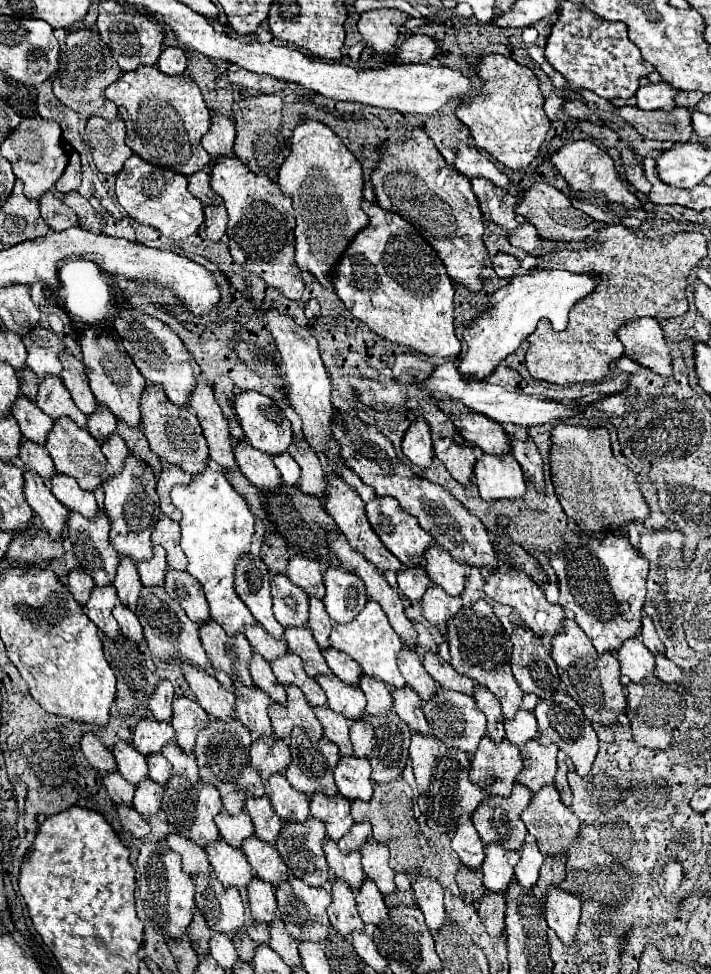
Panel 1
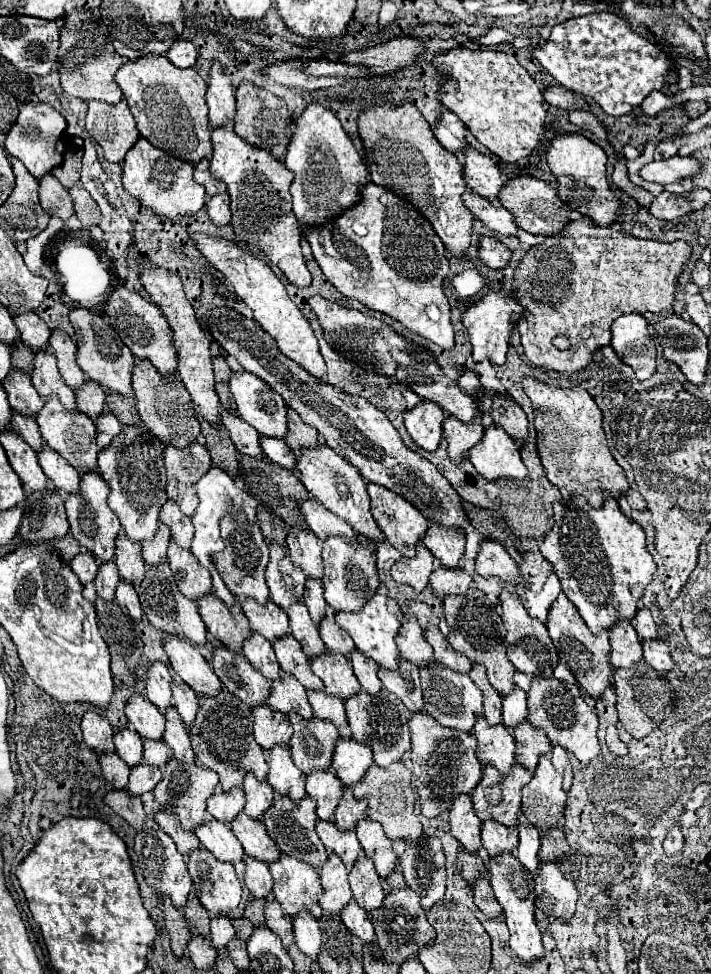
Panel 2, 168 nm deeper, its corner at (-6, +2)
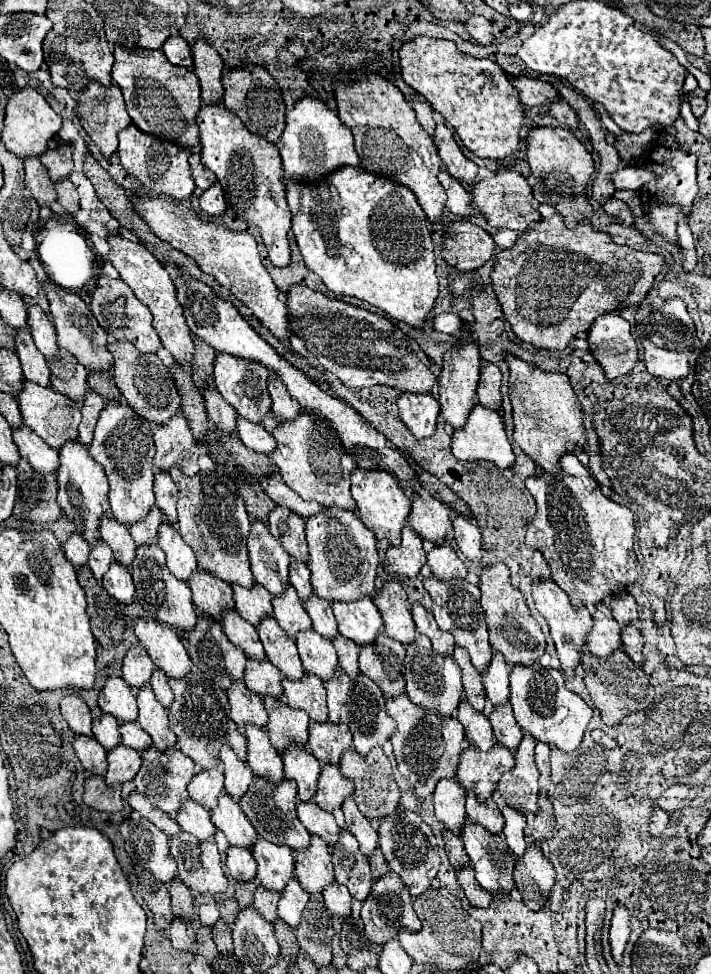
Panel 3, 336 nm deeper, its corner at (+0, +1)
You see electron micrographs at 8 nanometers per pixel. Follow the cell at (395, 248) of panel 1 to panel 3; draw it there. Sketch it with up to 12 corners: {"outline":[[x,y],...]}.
{"outline":[[356,167],[288,185],[332,293],[424,329],[438,297],[410,189]]}

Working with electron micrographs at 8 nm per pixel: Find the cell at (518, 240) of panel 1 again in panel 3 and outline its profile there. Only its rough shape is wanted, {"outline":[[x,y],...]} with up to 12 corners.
{"outline":[[440,171],[448,193],[448,211],[460,217],[480,215],[472,193],[454,177]]}

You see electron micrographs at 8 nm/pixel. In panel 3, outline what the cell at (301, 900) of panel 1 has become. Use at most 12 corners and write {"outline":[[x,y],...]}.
{"outline":[[258,839],[258,883],[282,895],[296,877],[292,849]]}

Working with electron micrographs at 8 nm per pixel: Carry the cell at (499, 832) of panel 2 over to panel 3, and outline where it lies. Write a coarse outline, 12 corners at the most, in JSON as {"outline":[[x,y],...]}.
{"outline":[[466,797],[466,815],[490,833],[502,833],[504,817],[494,799]]}

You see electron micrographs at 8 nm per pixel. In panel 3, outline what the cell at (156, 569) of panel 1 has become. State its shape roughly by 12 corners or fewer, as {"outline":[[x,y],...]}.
{"outline":[[156,507],[144,521],[132,525],[136,545],[152,545],[164,521]]}

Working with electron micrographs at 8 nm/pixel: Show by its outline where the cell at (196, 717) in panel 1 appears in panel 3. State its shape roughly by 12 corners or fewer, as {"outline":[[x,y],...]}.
{"outline":[[160,669],[152,675],[152,691],[168,709],[174,693]]}

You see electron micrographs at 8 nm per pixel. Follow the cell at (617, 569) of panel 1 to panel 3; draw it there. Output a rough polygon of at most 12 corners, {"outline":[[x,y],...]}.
{"outline":[[574,453],[526,479],[528,547],[574,609],[624,595],[642,567],[634,515]]}

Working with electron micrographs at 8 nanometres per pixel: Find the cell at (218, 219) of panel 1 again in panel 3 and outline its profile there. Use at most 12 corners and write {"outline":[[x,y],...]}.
{"outline":[[218,183],[200,197],[208,215],[222,215],[226,209],[224,191]]}

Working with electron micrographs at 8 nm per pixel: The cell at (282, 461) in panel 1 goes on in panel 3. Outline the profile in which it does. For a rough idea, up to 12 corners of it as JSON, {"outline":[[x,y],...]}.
{"outline":[[238,419],[242,443],[270,455],[276,439],[262,425]]}

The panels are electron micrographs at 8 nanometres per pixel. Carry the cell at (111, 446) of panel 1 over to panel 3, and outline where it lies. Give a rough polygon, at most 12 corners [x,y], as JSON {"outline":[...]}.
{"outline":[[90,391],[82,405],[80,441],[92,443],[100,411],[106,407],[104,397]]}

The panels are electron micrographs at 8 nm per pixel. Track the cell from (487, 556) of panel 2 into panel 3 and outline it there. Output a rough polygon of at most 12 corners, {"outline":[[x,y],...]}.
{"outline":[[468,517],[454,519],[454,539],[468,561],[482,561],[482,533]]}

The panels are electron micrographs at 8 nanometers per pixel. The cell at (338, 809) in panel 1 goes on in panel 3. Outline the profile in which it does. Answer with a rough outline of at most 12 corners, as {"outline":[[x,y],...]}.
{"outline":[[302,745],[282,753],[298,799],[314,801],[322,765]]}

